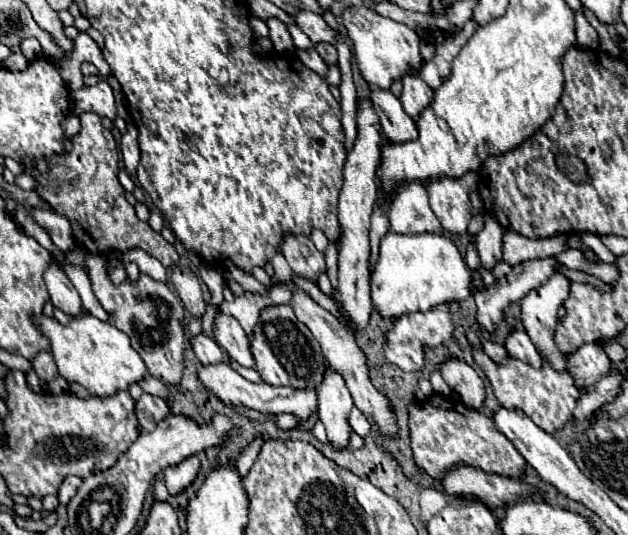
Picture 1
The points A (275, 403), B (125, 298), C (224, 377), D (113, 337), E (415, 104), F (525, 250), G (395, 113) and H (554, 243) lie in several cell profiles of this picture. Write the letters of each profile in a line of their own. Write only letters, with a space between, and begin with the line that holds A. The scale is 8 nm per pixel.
A C
B
D
E
F H
G

